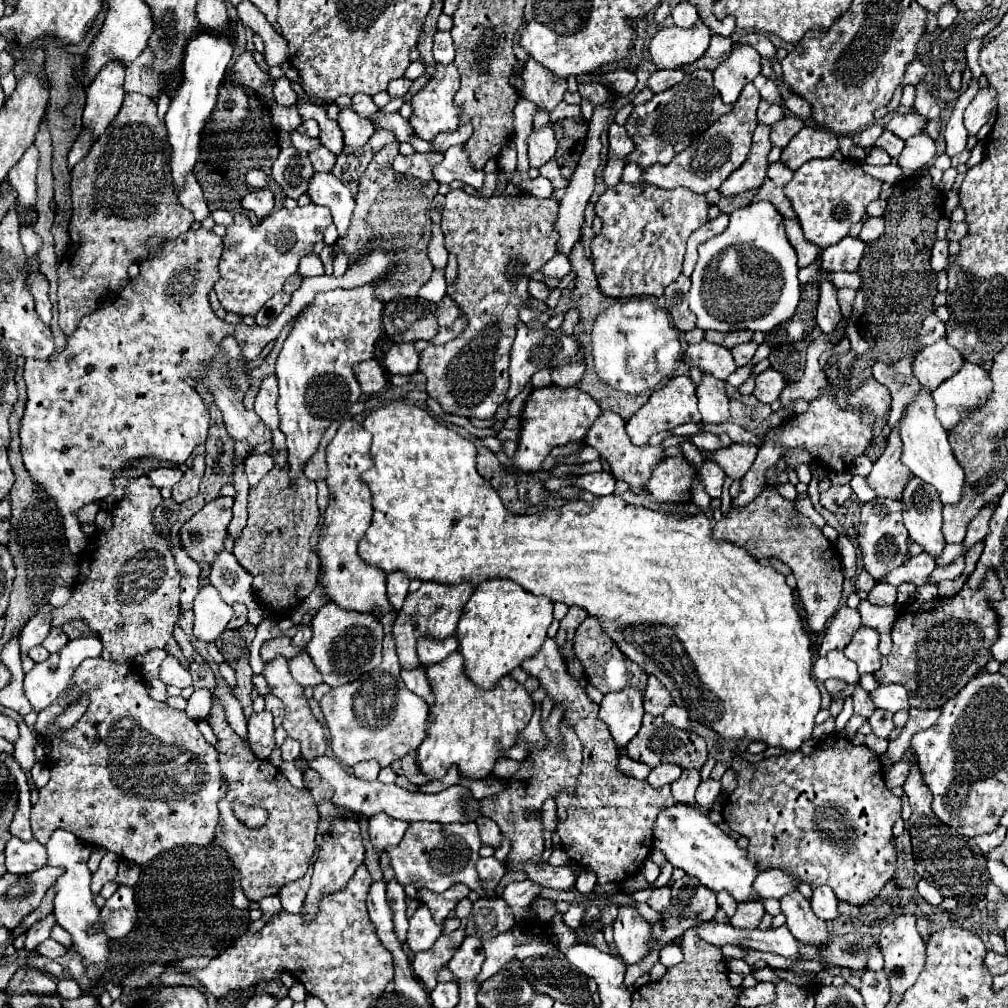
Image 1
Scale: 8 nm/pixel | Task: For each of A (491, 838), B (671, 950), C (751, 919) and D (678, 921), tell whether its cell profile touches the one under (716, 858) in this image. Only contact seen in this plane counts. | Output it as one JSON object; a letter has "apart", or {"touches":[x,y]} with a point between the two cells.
{"A":"apart","B":"apart","C":{"touches":[749,901]},"D":{"touches":[701,883]}}

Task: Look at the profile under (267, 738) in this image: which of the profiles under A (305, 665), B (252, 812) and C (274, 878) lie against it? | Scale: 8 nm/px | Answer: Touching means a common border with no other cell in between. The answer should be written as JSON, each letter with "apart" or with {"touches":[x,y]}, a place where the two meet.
{"A":"apart","B":"apart","C":{"touches":[254,753]}}

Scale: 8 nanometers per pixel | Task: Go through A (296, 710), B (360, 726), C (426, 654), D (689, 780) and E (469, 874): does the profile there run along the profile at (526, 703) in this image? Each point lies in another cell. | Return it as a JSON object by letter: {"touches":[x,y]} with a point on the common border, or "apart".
{"A":"apart","B":{"touches":[427,728]},"C":{"touches":[442,660]},"D":"apart","E":"apart"}

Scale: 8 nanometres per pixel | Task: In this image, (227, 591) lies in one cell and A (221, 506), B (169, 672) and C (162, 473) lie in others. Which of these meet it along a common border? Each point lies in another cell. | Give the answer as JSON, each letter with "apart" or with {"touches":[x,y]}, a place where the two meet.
{"A":{"touches":[216,556]},"B":"apart","C":"apart"}

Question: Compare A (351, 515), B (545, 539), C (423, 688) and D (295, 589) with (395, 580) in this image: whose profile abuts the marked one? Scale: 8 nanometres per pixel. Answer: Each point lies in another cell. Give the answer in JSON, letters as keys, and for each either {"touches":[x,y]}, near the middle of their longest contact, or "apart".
{"A":{"touches":[386,594]},"B":{"touches":[400,571]},"C":"apart","D":"apart"}

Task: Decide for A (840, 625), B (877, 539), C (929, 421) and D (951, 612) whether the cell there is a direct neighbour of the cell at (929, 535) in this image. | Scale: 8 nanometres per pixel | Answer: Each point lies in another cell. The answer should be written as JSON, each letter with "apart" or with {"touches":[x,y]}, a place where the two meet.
{"A":"apart","B":{"touches":[902,521]},"C":{"touches":[930,485]},"D":"apart"}

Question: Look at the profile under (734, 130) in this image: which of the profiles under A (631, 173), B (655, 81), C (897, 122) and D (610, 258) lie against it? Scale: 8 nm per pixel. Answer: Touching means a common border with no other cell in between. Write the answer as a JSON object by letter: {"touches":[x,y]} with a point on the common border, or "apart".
{"A":{"touches":[643,177]},"B":"apart","C":"apart","D":{"touches":[676,187]}}

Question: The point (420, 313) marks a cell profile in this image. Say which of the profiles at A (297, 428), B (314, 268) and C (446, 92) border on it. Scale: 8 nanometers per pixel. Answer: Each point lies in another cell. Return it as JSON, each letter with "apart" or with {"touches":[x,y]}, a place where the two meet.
{"A":{"touches":[381,317]},"B":"apart","C":"apart"}

